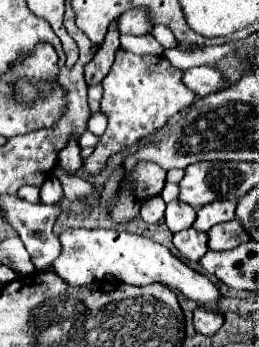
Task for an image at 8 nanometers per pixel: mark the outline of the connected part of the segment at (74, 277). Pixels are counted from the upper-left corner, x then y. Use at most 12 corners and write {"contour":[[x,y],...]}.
{"contour":[[69,228],[53,272],[71,286],[113,274],[161,282],[215,310],[215,284],[125,230]]}

